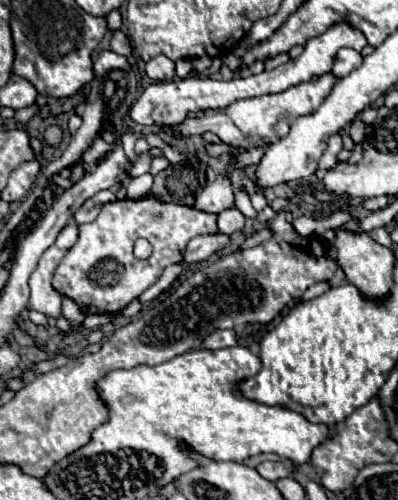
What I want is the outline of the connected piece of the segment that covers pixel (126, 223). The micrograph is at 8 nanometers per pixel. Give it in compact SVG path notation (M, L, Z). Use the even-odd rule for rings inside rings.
M154 195L104 203L100 215L92 223L78 225L78 241L56 267L52 287L60 295L74 299L82 313L118 313L154 285L168 265L182 261L184 249L192 237L218 233L216 219L218 215L198 211L194 207L158 203ZM138 237L148 239L154 247L152 257L146 261L132 255L132 247Z

